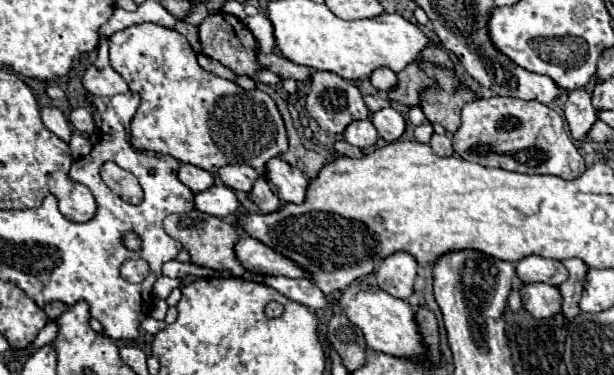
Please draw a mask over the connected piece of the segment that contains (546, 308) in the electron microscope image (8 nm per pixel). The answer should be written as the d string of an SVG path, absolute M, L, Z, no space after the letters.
M524 284L520 288L522 304L534 318L550 318L560 312L562 294L550 284Z

